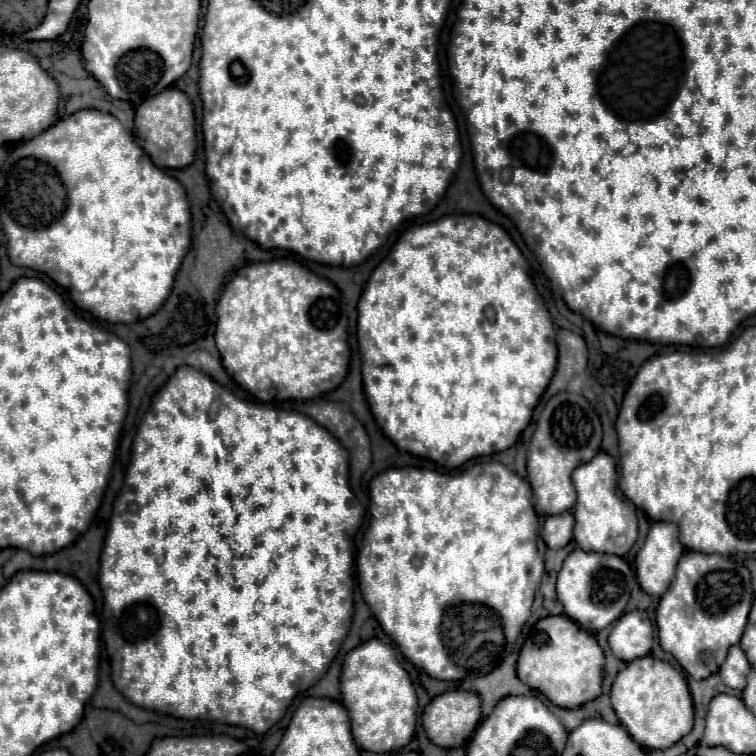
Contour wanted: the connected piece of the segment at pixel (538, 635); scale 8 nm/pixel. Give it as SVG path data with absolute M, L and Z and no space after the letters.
M544 617L534 625L518 657L518 679L544 693L554 705L574 709L596 699L602 689L604 653L594 635L578 629L568 617Z

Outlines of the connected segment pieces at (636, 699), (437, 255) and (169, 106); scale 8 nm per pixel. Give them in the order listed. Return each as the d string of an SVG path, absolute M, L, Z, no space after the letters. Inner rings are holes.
M646 655L628 663L612 683L612 707L630 737L644 749L668 749L690 733L694 723L686 677L670 663Z
M448 215L438 221L411 227L400 237L400 241L390 249L384 261L370 275L366 289L358 301L358 347L362 355L362 377L364 377L364 393L370 405L370 411L388 439L400 449L408 453L432 459L434 463L456 469L466 461L483 455L492 455L498 451L506 451L518 439L518 435L526 429L532 419L532 409L542 397L552 373L556 369L556 341L554 341L554 325L550 313L546 311L542 297L538 295L531 277L529 265L510 235L496 223L480 215ZM492 307L494 319L488 319L484 311Z
M176 87L164 89L160 95L146 99L136 109L136 137L140 147L150 155L152 163L164 169L182 169L194 161L194 113L190 99Z

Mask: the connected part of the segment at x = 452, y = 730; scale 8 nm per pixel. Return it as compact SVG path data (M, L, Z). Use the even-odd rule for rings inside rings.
M456 689L456 691L446 691L438 697L434 697L426 709L424 709L424 731L428 735L428 739L444 749L450 747L460 747L464 741L470 739L474 727L478 725L482 713L480 713L480 697L472 691L464 691L464 689Z

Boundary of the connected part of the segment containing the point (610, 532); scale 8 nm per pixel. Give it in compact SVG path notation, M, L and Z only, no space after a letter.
M598 453L592 461L572 471L572 483L578 493L574 507L574 541L584 551L600 551L612 555L626 555L638 537L636 507L624 495L616 493L616 465L610 455Z

